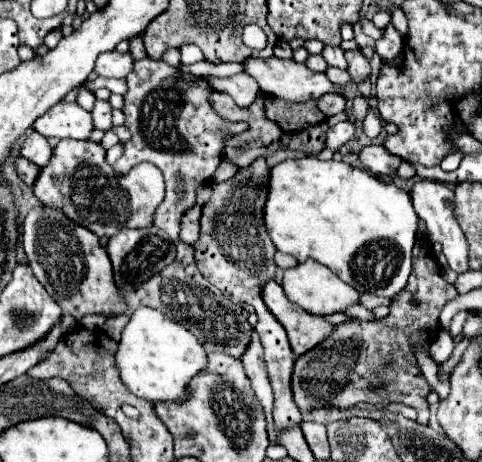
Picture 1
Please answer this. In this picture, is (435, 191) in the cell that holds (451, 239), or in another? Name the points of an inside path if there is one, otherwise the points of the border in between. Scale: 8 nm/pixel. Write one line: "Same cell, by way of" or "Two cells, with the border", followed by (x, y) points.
Same cell, by way of (440, 216)

